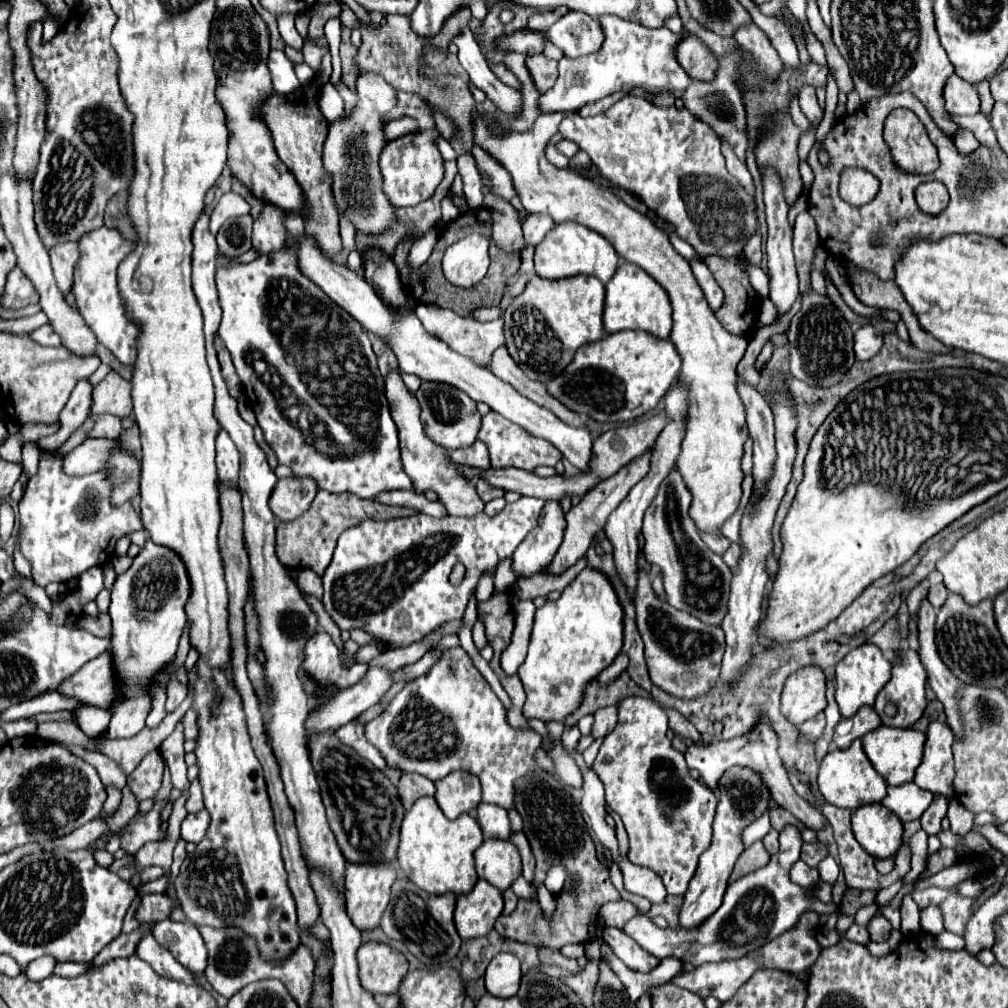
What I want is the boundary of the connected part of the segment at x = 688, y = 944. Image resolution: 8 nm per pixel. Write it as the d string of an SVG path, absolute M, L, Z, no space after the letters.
M788 826L780 834L780 850L772 856L770 864L746 874L744 878L732 882L724 894L722 906L708 916L700 926L686 930L686 928L658 928L648 916L640 914L632 918L624 932L632 936L644 950L650 954L656 954L658 958L674 956L680 962L686 960L694 966L702 966L704 962L724 962L724 960L736 960L752 950L762 948L770 940L778 938L782 932L794 928L798 918L806 912L826 914L834 912L834 904L826 904L818 900L814 894L790 880L790 868L800 858L800 830L794 826Z

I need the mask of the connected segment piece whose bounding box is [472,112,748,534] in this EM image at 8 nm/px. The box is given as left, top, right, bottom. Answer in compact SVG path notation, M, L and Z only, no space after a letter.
M474 112L472 114L474 144L478 144L486 154L490 154L498 164L502 164L508 170L508 174L512 176L514 190L516 190L522 206L528 210L528 214L548 214L558 224L576 222L576 224L582 224L598 234L602 234L620 254L620 258L624 258L632 264L638 264L644 272L654 276L654 280L658 280L666 288L666 292L672 300L672 320L674 320L670 340L674 342L674 346L678 348L678 352L682 356L682 370L680 370L678 380L690 380L690 398L692 398L690 420L686 424L686 436L682 440L682 456L678 458L678 470L680 470L688 490L694 496L690 516L696 522L698 530L708 532L708 534L718 534L718 528L736 512L740 496L742 496L744 476L740 470L740 460L742 460L742 446L748 438L748 424L746 424L744 404L736 390L736 364L742 360L748 342L740 336L730 336L730 332L726 332L722 328L722 324L718 322L718 318L714 316L710 306L706 304L702 290L698 290L698 282L694 280L694 276L690 272L690 264L674 250L668 236L658 226L654 226L654 222L648 216L644 216L638 210L634 210L632 206L624 204L612 190L602 188L598 182L582 178L580 174L572 172L570 168L556 168L554 164L548 162L544 150L546 150L546 144L550 142L550 138L558 132L558 124L562 118L564 118L564 114L560 114L560 112L540 114L528 132L500 130L496 134L494 118L488 114Z

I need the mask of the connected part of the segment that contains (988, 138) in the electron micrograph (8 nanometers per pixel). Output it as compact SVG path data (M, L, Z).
M974 114L974 116L952 116L952 120L960 126L960 128L968 128L976 134L978 142L980 144L986 144L988 148L996 148L998 142L996 142L996 136L994 136L994 130L988 122L986 116L982 114Z

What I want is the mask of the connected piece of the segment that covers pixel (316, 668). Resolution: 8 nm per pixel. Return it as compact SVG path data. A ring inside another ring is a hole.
M318 630L304 648L304 660L300 664L300 672L312 678L318 688L314 694L316 704L336 696L336 692L354 686L366 674L366 664L360 668L344 668L340 664L340 650L332 642L330 634Z

